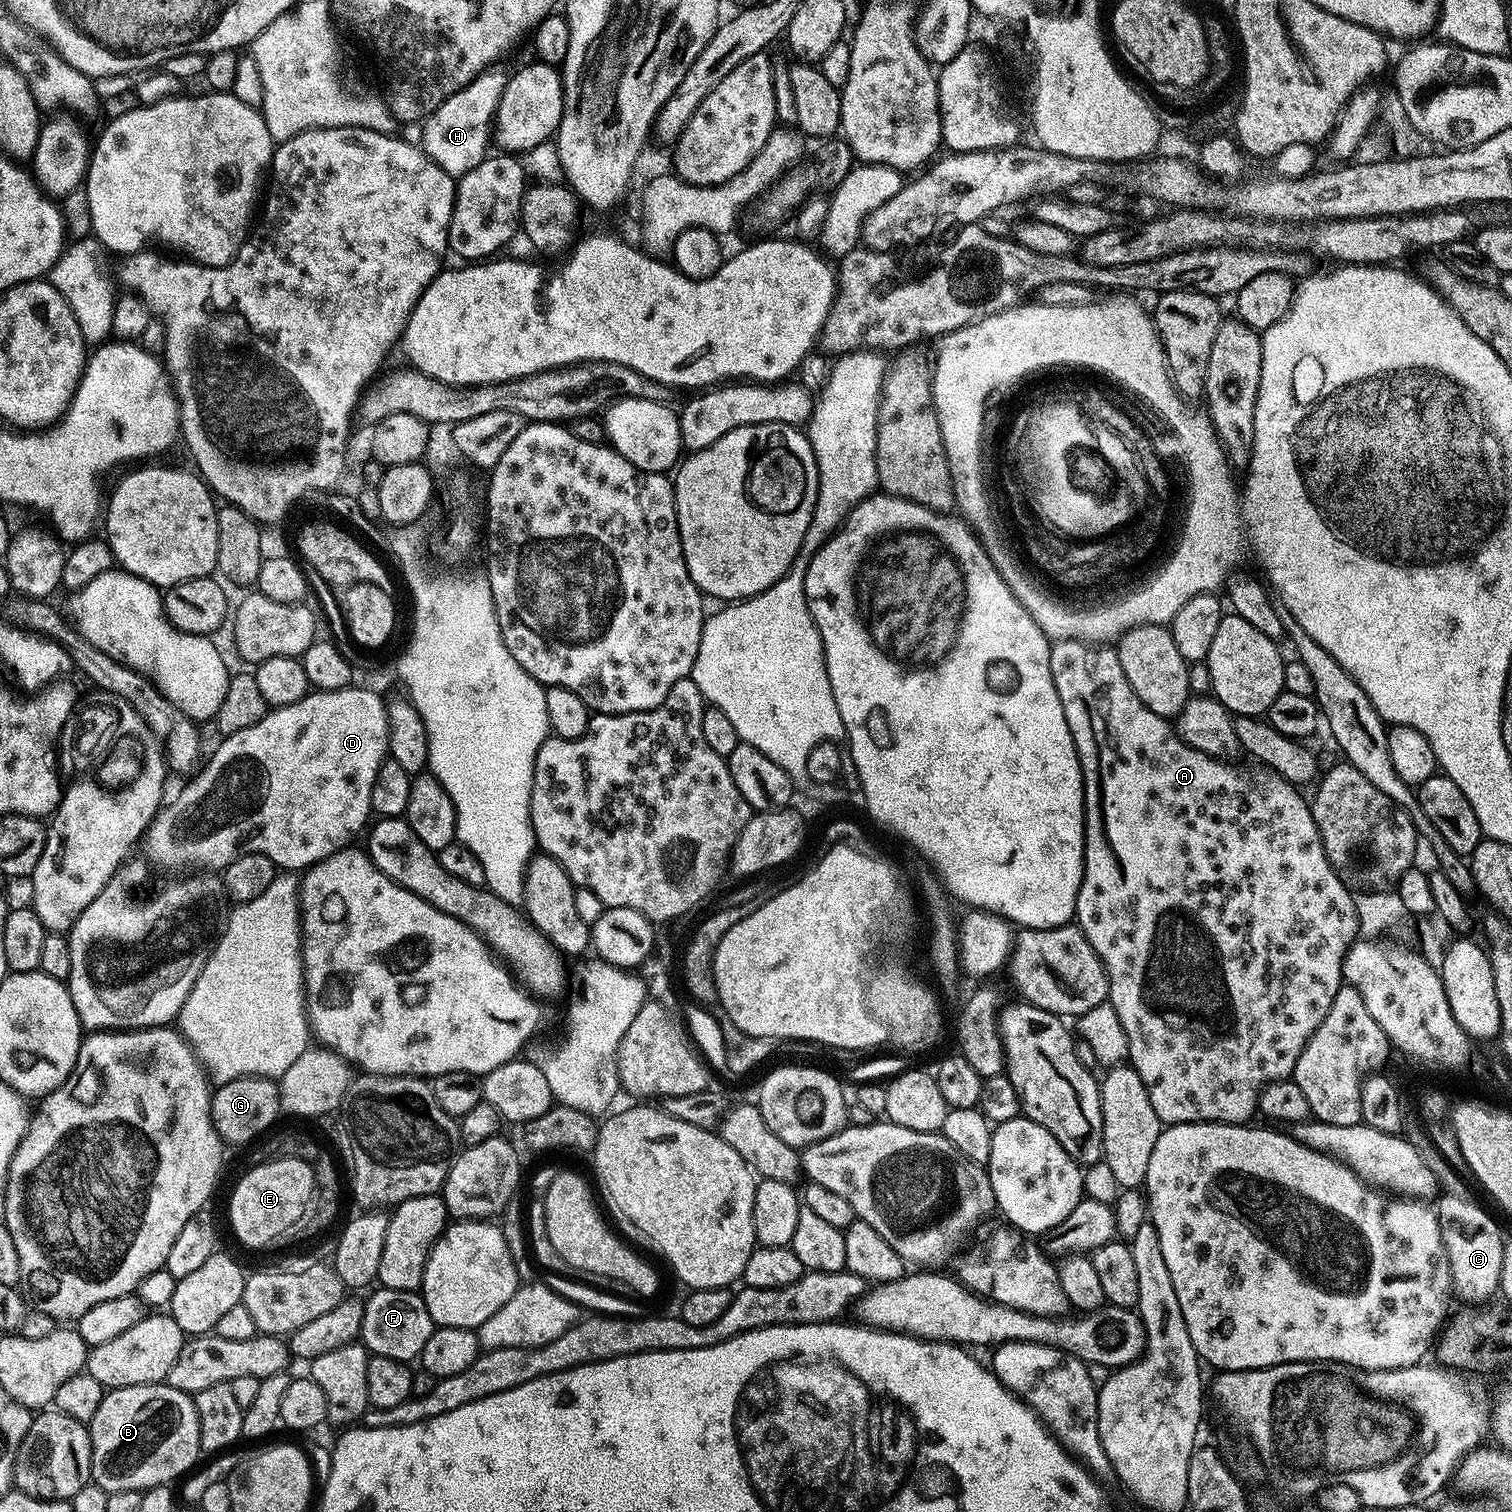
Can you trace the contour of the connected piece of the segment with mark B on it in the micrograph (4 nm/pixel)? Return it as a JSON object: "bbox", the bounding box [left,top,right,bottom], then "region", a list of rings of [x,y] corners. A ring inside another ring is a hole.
{"bbox":[87,1382,202,1493],"region":[[[166,1382],[122,1386],[105,1391],[102,1406],[98,1406],[87,1429],[92,1439],[92,1480],[95,1487],[107,1493],[118,1490],[144,1492],[159,1484],[171,1485],[172,1480],[190,1471],[196,1459],[202,1456],[195,1399],[187,1392],[174,1390]]]}

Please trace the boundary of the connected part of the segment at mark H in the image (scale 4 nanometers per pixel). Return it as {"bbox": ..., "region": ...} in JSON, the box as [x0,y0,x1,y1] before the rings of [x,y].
{"bbox":[419,67,509,178],"region":[[[498,67],[485,70],[479,76],[475,76],[466,87],[446,98],[442,106],[435,108],[422,121],[424,133],[420,136],[421,141],[419,140],[422,151],[446,174],[454,178],[465,176],[470,169],[482,163],[489,151],[487,148],[488,144],[490,148],[490,133],[494,128],[496,107],[509,78],[509,73],[503,72]]]}

